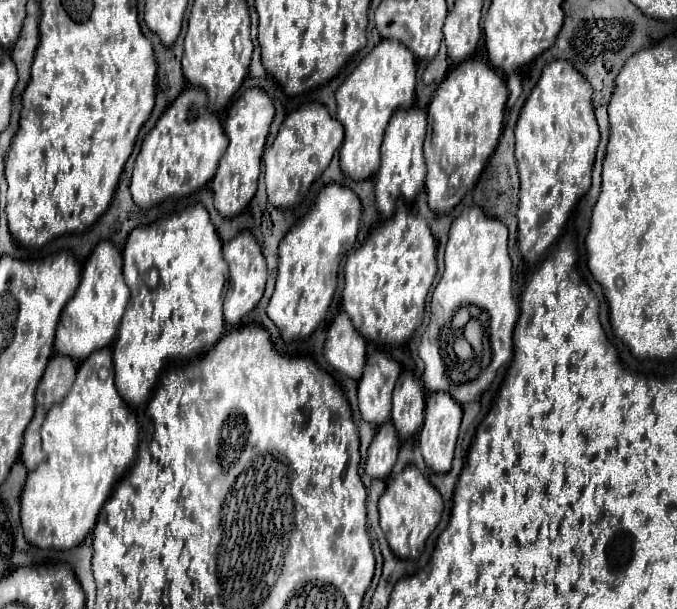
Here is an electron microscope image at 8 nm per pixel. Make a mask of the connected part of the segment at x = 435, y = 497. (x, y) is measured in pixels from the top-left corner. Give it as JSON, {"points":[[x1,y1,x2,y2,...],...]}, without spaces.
{"points":[[406,465,398,475,390,477,386,483,386,491,378,501,378,511,380,511,380,527,394,555,404,559,408,557,416,559,424,547,424,541,434,531,442,515,442,509,444,509,444,503,440,493,422,475,422,471,416,465]]}

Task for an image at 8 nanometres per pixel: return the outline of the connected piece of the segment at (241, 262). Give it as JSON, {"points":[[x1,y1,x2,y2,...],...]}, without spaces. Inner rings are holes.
{"points":[[240,231,234,239,224,243,222,251,224,251,226,263,230,265,228,291,226,291,226,299,224,299,224,319,228,325,238,325,240,319,256,307,256,303,260,301,260,297,264,293,266,279,268,279,266,259,264,259,260,245,256,243,256,239,250,231]]}

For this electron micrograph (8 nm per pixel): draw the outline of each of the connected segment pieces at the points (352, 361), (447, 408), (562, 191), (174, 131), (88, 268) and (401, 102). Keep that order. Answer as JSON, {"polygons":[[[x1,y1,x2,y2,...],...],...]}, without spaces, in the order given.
{"polygons":[[[340,311,328,325,324,357,336,371,342,371,352,379,358,379,362,375,366,341,354,329,350,317,344,311]],[[428,393,426,419,418,433,418,443,424,461,432,471,450,471,460,421,462,407,448,393]],[[556,59,548,63,520,111,514,139,520,173,520,205,516,213,518,243,522,257,534,265,554,243,572,207,590,187,600,129,594,117,592,89,586,77,568,61]],[[186,87,142,141,130,183,136,205,148,209,168,197,178,199,198,191,214,177,226,145,228,137,220,119,208,111,206,91,200,87]],[[102,241,86,261,82,281,74,297,62,309,54,341,56,353,66,353,74,361,84,361,90,353,112,345,118,331,118,321,122,319,128,301,130,287,124,283,122,277,122,251,110,241]],[[396,39,380,41,338,87,336,119,344,127,344,143,340,147,340,169,344,171,344,175,348,175,350,179,366,179,376,175,380,165,380,145,388,119,396,109,408,109,414,103,414,87,414,55,404,43]]]}

